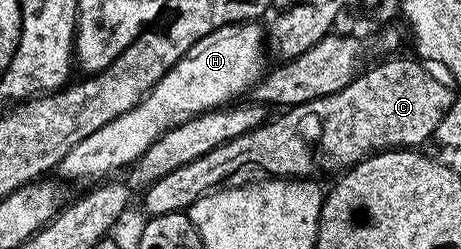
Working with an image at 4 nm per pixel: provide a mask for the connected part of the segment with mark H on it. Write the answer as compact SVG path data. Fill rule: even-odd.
M255 21L230 23L201 37L201 41L180 57L177 65L157 81L155 88L136 107L109 121L109 125L101 125L97 133L89 133L85 141L80 141L73 150L65 153L57 168L58 174L67 179L106 180L114 176L111 175L114 171L134 165L147 152L149 145L153 145L153 141L160 139L170 127L246 96L265 75L265 31L259 25Z

